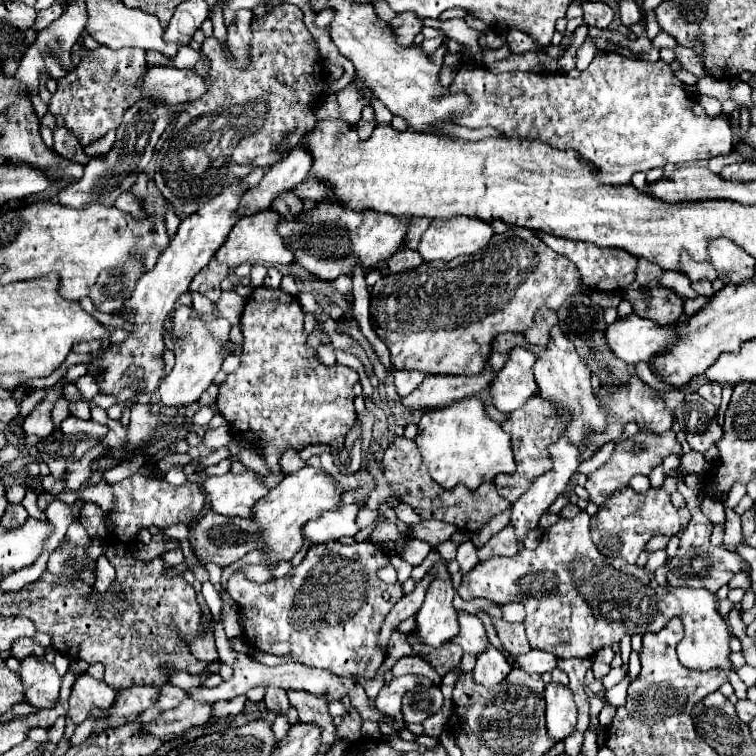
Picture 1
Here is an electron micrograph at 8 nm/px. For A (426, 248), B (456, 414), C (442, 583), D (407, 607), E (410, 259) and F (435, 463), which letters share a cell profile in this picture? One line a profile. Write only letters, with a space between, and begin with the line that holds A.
A
B F
C
D
E

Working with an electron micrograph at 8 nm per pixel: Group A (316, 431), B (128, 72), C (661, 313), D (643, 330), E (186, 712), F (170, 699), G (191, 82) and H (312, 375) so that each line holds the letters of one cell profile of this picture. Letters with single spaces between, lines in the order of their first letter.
A H
B
C
D
E
F
G

